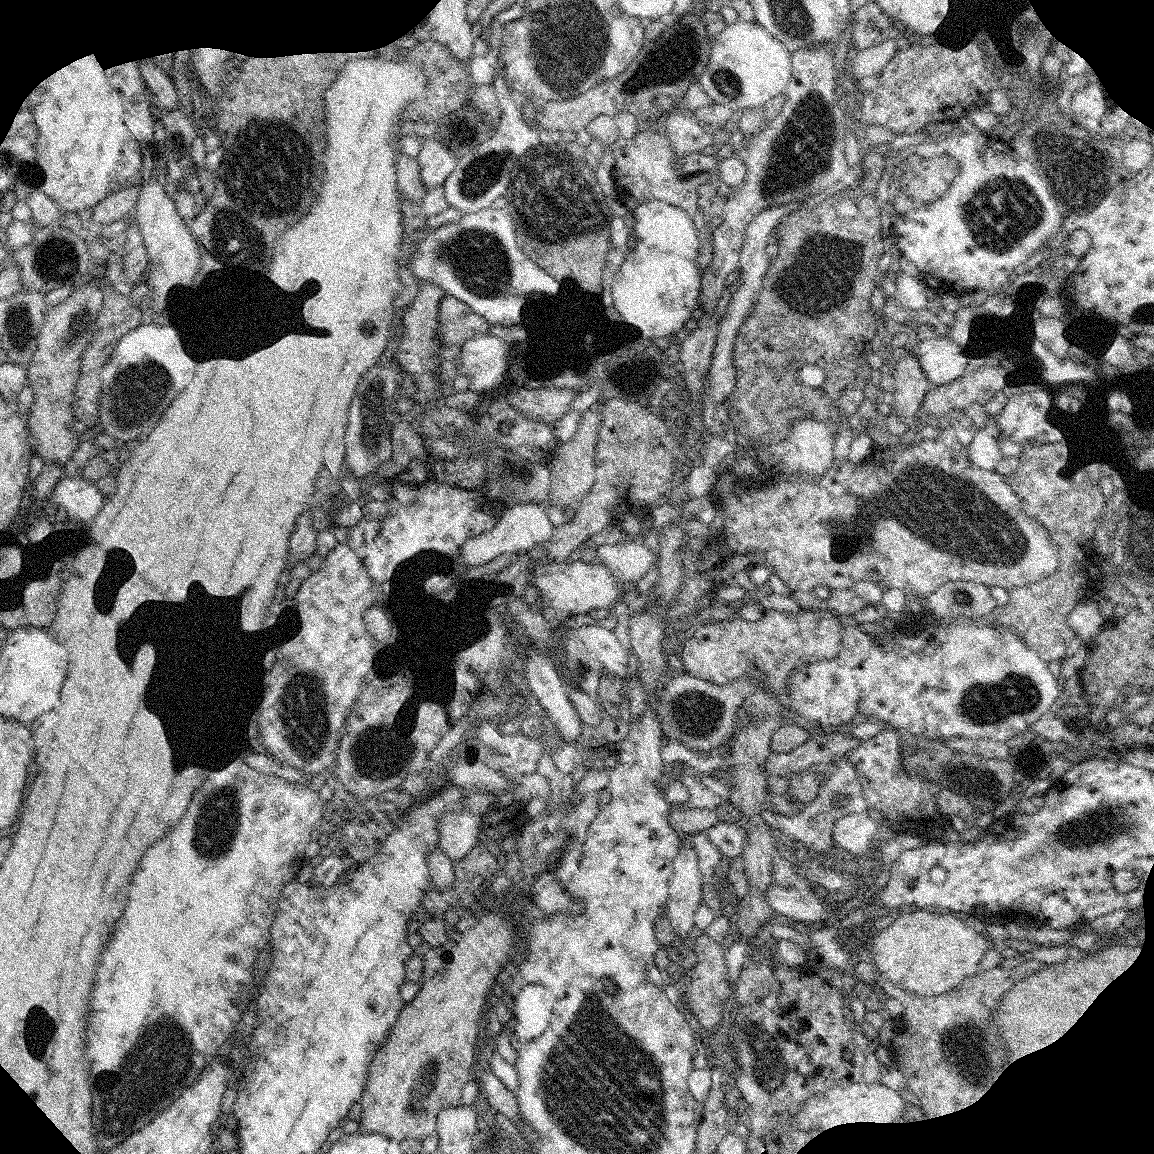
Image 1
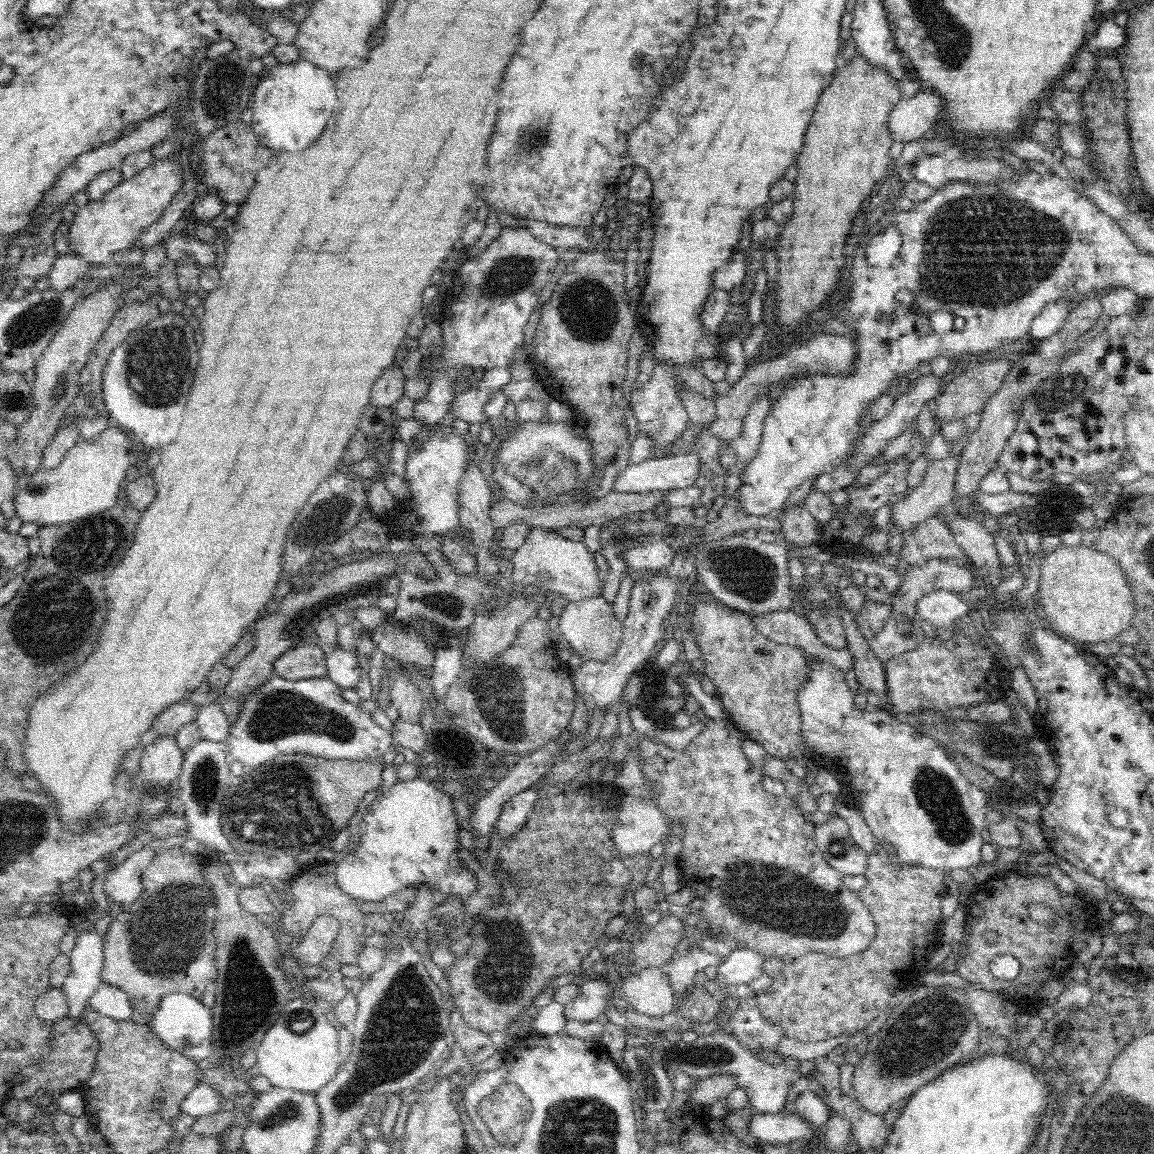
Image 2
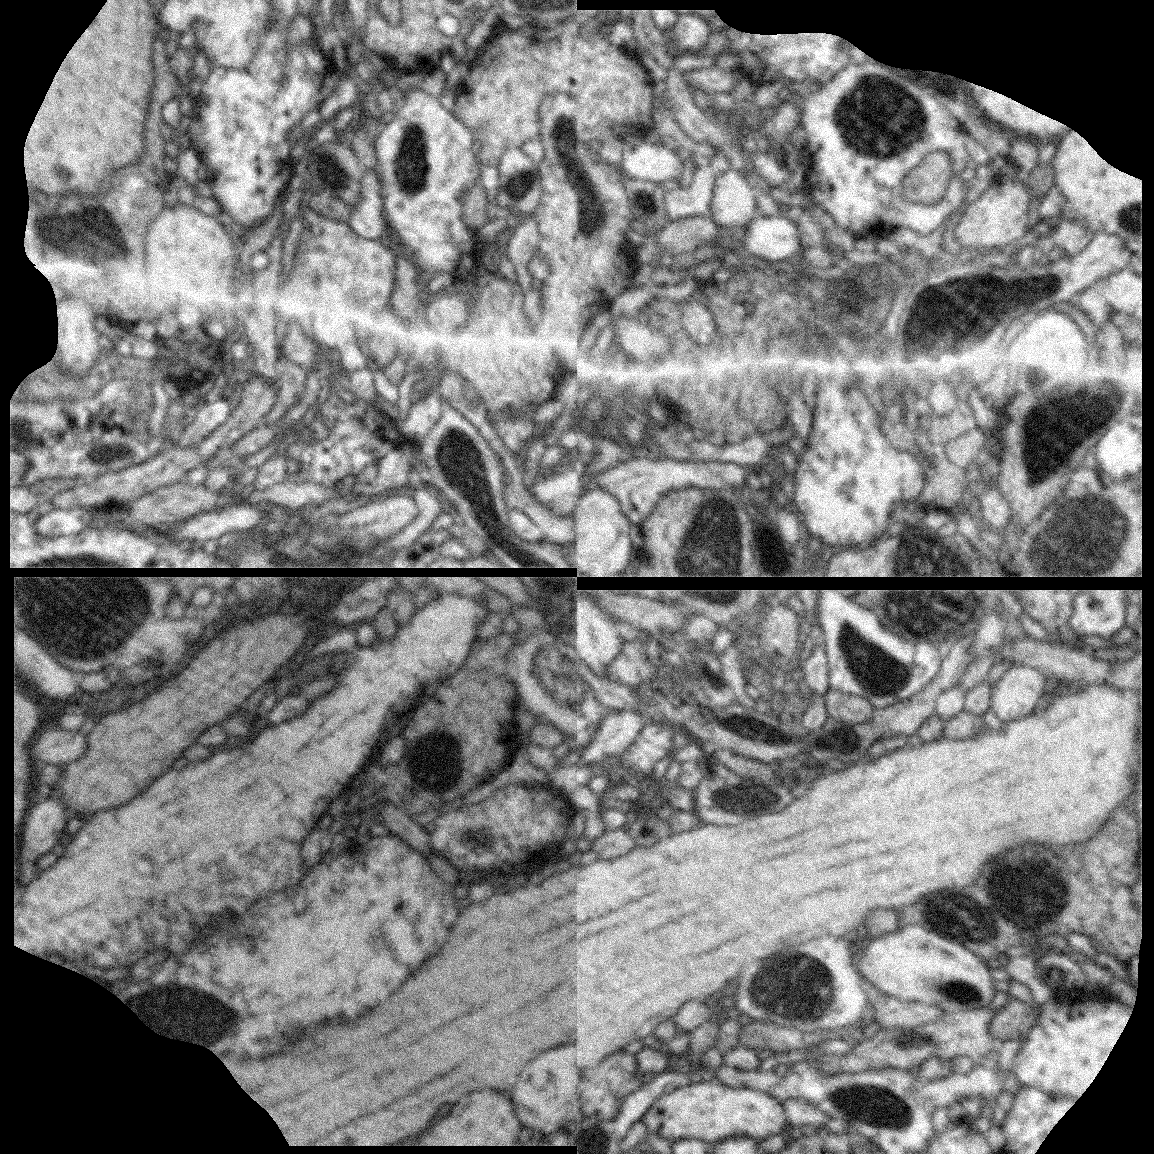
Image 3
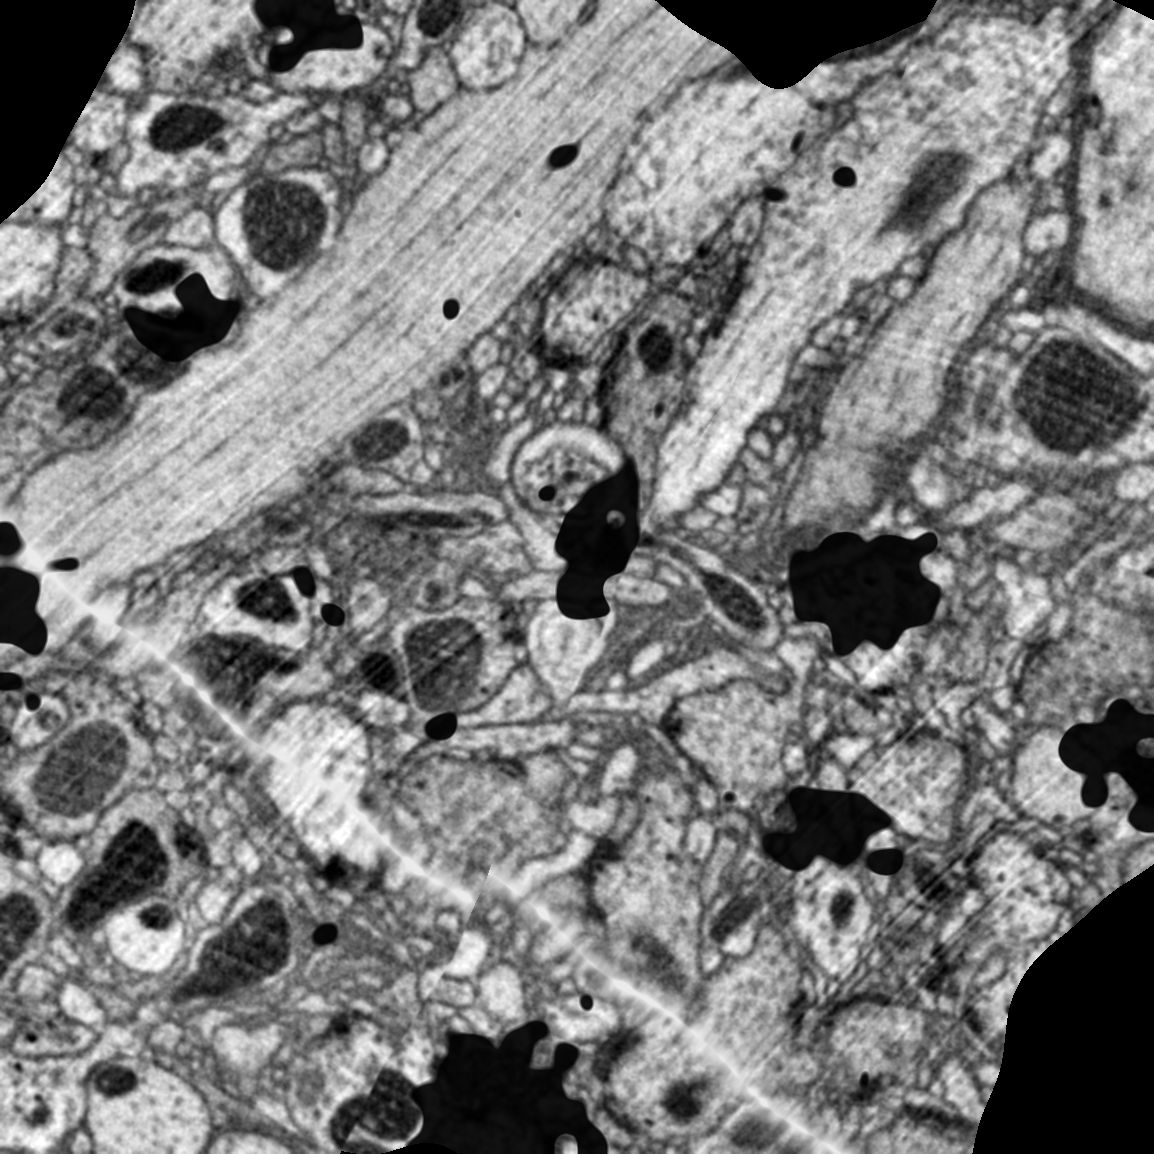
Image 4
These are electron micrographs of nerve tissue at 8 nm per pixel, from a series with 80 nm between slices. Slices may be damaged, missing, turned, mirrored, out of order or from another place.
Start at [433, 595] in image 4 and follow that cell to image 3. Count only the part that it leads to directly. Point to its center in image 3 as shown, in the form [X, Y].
[631, 664]

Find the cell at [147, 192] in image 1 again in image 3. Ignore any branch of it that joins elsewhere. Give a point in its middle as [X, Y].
[917, 963]

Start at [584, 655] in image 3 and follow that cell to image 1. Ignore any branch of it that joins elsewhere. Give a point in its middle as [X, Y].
[574, 589]

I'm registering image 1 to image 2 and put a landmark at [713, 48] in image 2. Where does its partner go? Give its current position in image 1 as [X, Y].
[267, 1022]

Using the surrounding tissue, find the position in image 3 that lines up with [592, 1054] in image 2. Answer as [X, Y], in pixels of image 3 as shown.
[820, 181]

